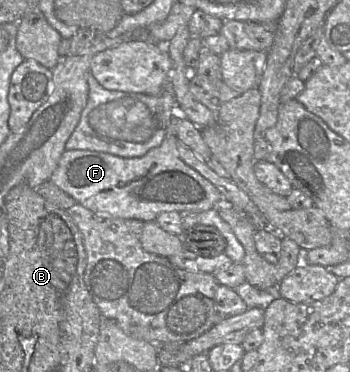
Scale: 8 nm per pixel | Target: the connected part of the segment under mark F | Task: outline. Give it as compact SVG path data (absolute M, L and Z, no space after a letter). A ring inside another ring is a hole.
M172 118L162 144L142 157L122 158L88 150L66 150L50 181L78 204L102 217L150 222L163 212L201 213L224 203L216 187L180 159L175 152L176 139Z

